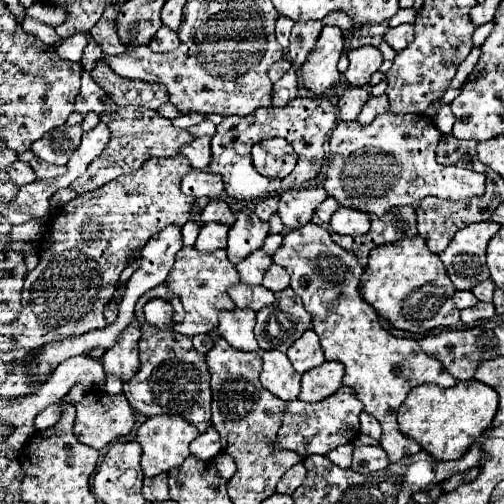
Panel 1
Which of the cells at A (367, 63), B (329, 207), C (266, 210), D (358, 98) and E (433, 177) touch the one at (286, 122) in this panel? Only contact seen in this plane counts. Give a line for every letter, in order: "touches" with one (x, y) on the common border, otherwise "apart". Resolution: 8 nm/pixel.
A: apart
B: apart
C: touches (266, 197)
D: touches (337, 110)
E: touches (328, 141)

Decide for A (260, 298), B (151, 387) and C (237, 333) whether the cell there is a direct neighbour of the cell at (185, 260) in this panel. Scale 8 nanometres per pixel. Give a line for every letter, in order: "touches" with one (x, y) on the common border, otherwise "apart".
A: touches (229, 295)
B: touches (181, 333)
C: touches (219, 313)

